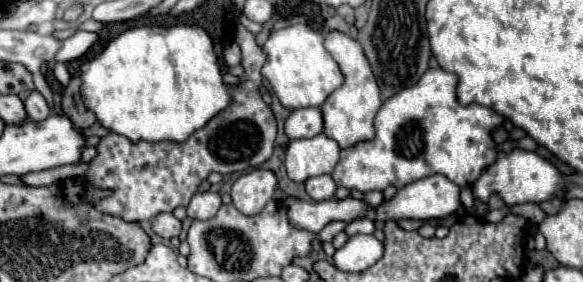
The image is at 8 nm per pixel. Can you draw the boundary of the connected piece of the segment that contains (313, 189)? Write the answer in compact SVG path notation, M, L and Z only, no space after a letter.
M319 175L319 177L309 177L305 181L305 191L309 193L311 199L315 201L323 201L323 199L329 199L333 197L335 193L335 183L331 179L331 175Z

